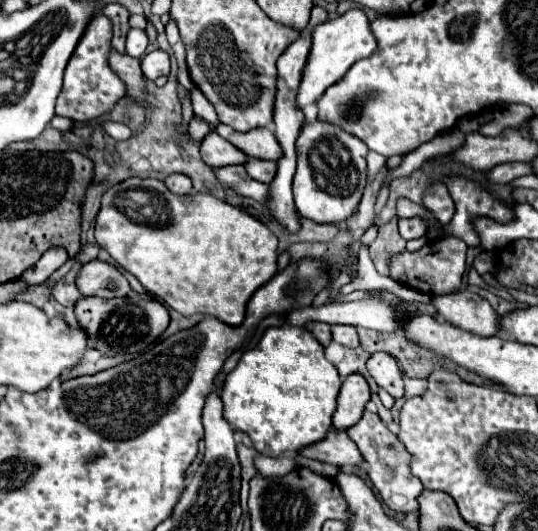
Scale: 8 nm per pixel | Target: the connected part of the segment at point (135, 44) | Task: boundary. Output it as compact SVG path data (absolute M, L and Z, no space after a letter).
M129 29L125 42L126 54L131 55L131 57L133 57L133 53L136 53L136 56L141 56L142 53L145 53L145 47L147 47L147 35L145 35L145 31Z

